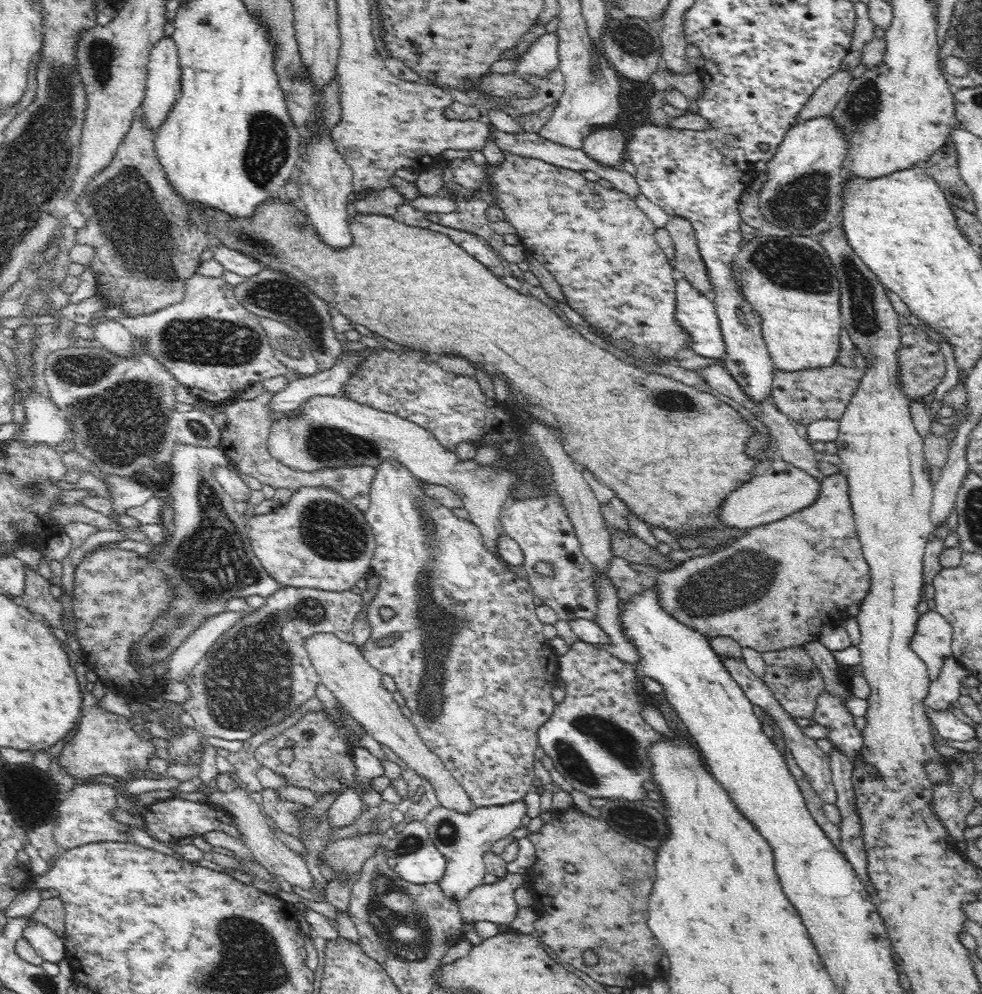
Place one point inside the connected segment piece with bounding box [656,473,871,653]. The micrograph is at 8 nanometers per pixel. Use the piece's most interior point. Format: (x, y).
(814, 568)

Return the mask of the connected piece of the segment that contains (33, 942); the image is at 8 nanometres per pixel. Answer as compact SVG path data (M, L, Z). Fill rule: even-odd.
M30 921L23 930L23 938L45 961L56 963L66 957L66 943L62 937L40 922Z

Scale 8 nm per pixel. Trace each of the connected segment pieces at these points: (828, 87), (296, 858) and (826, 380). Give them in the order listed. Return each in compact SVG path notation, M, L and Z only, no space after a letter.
M844 69L840 71L836 71L836 74L831 74L831 76L823 81L822 86L818 86L815 94L806 102L804 106L802 106L802 110L796 114L796 124L798 122L802 123L808 119L814 119L818 117L823 117L828 114L828 112L832 112L834 108L836 108L836 104L846 98L847 89L851 86L851 81L853 80L853 76L850 72L850 69Z
M217 787L214 789L216 790L210 796L205 796L204 799L208 799L212 804L217 804L222 810L231 812L234 815L241 839L249 847L255 860L261 863L264 868L267 868L272 875L277 875L288 888L296 885L308 890L314 886L312 883L314 878L302 857L292 849L280 846L277 836L269 831L271 825L268 823L266 814L262 812L257 795L240 787L227 793L219 791Z
M847 355L838 359L831 367L810 368L798 371L780 371L776 367L772 376L771 401L789 418L807 425L814 420L824 420L830 418L834 420L836 416L842 416L846 412L846 406L854 394L854 366L847 367Z

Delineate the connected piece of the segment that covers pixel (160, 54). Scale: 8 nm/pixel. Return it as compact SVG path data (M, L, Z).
M171 36L154 45L149 58L145 100L137 114L150 129L158 129L181 92L178 48Z

